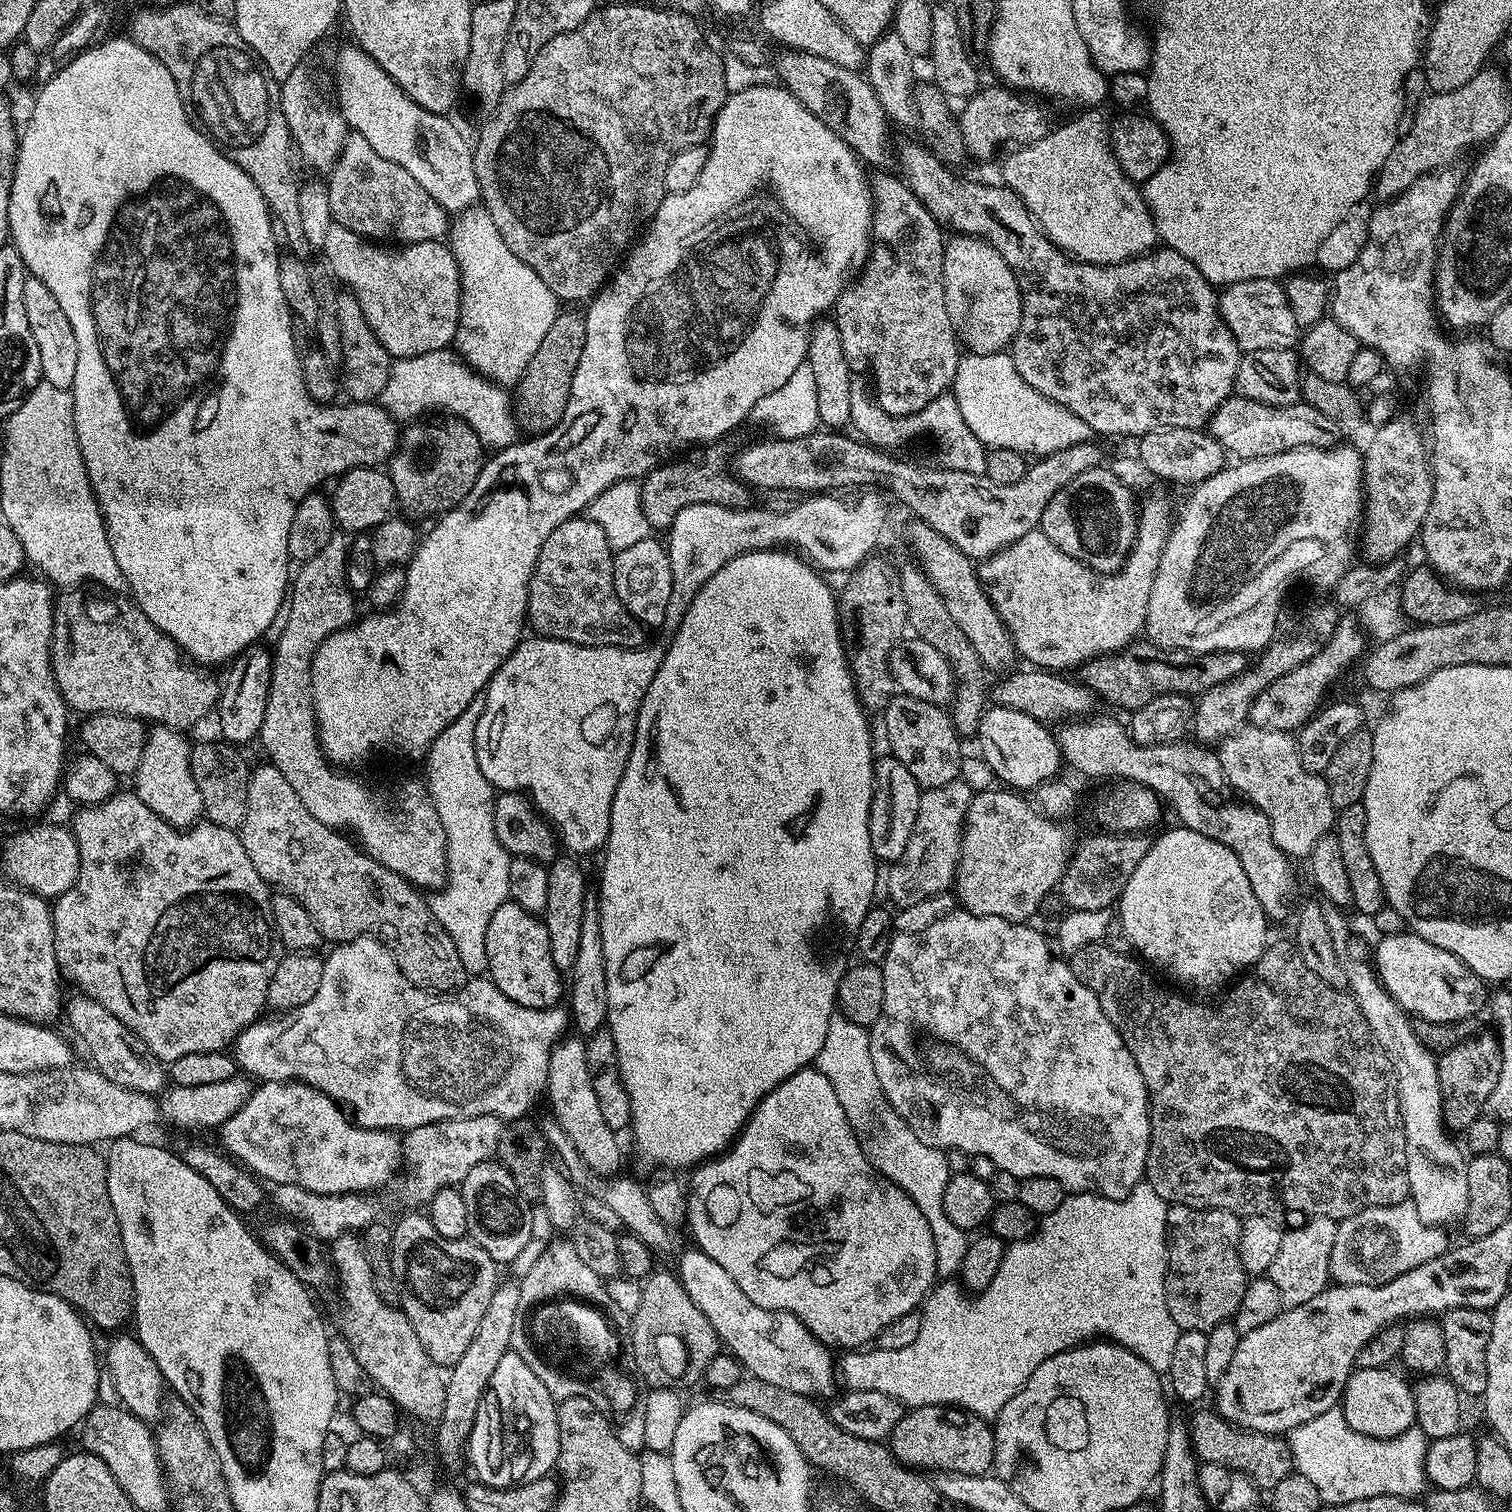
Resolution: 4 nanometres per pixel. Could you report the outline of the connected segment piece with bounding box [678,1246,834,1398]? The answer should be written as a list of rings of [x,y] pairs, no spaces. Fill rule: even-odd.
[[[689,1246],[681,1254],[678,1275],[694,1306],[698,1306],[698,1310],[706,1314],[710,1326],[714,1326],[721,1345],[740,1359],[749,1377],[762,1382],[774,1382],[774,1386],[782,1386],[782,1390],[794,1390],[794,1394],[802,1394],[809,1398],[821,1398],[820,1396],[831,1390],[832,1372],[834,1376],[834,1360],[832,1364],[831,1356],[833,1353],[829,1345],[816,1339],[811,1330],[796,1316],[791,1316],[789,1312],[774,1312],[771,1308],[763,1308],[750,1302],[750,1298],[742,1294],[738,1282],[734,1282],[734,1278],[730,1278],[730,1274],[726,1274],[726,1270],[718,1266],[718,1262],[714,1262],[714,1258],[710,1258],[695,1246]]]

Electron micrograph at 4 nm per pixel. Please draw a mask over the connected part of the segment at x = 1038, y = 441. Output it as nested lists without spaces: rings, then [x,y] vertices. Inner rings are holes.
[[[1004,350],[986,355],[971,352],[963,355],[955,372],[952,392],[959,402],[959,410],[962,411],[962,416],[971,432],[989,449],[1014,449],[1026,456],[1031,456],[1032,453],[1034,456],[1045,456],[1068,446],[1089,441],[1092,436],[1088,423],[1062,405],[1038,394],[1018,372],[1011,353]]]

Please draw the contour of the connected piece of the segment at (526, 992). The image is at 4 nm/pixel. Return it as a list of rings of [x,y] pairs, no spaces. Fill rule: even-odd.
[[[513,902],[498,906],[490,926],[486,926],[486,958],[487,975],[514,1002],[531,1008],[551,1008],[561,1003],[562,972],[550,958],[550,934],[537,913],[527,912]]]

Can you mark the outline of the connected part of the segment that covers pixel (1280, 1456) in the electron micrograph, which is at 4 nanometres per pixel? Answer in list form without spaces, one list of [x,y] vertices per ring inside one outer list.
[[[1215,1411],[1196,1412],[1190,1416],[1188,1433],[1197,1461],[1232,1468],[1248,1476],[1257,1489],[1271,1490],[1294,1471],[1292,1451],[1288,1449],[1287,1439],[1276,1434],[1249,1432],[1247,1428],[1235,1427]]]

